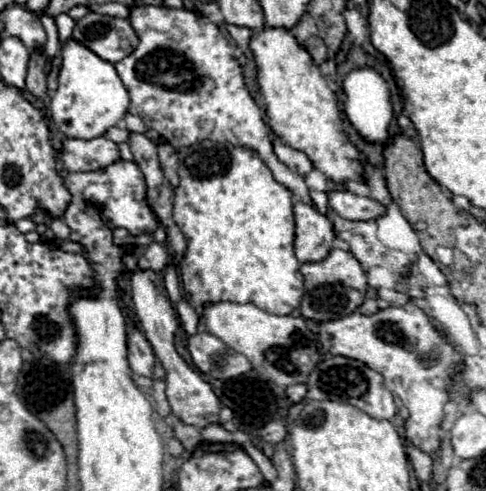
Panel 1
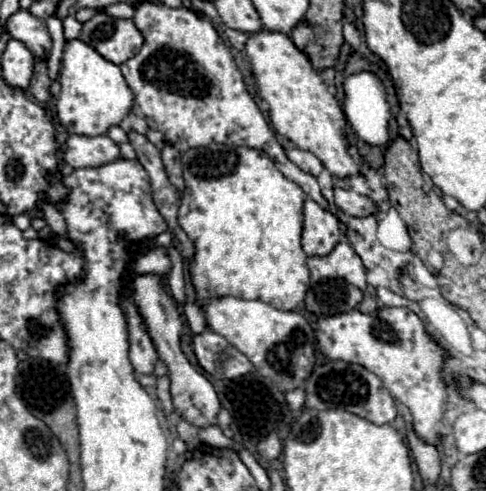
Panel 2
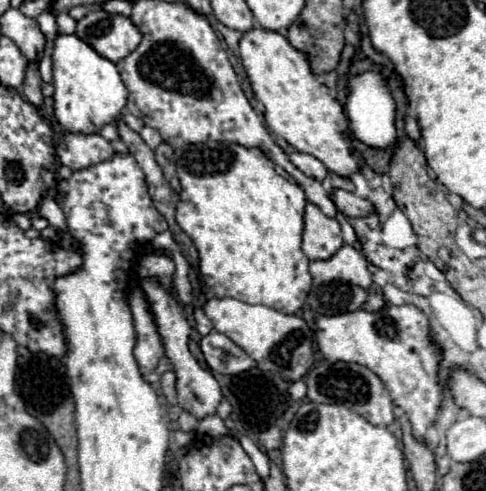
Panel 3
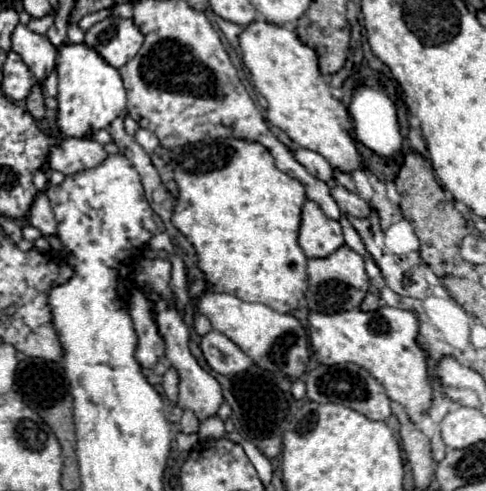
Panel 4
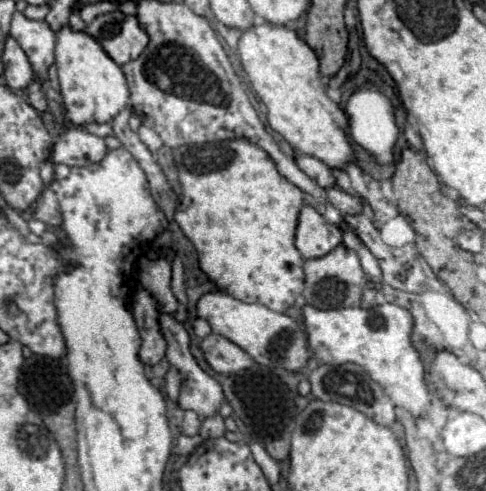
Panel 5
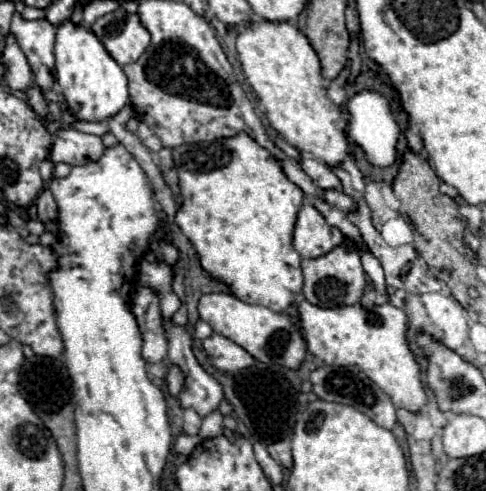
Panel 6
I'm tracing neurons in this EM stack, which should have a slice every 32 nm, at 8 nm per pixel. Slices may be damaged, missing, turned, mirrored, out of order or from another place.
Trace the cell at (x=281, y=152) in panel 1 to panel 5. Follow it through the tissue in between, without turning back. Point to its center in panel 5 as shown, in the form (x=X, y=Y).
(x=311, y=166)

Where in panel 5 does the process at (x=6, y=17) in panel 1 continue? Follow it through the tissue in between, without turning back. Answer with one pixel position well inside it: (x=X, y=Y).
(x=36, y=38)

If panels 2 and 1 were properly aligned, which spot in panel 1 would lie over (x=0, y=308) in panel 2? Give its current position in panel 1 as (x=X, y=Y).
(x=7, y=307)

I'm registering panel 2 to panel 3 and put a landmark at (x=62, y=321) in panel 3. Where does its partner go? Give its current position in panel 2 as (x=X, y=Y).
(x=61, y=327)

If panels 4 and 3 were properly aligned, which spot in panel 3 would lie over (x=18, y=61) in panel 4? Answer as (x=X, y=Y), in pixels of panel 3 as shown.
(x=10, y=46)

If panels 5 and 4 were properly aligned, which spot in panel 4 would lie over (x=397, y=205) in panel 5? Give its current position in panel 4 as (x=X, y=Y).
(x=402, y=212)

